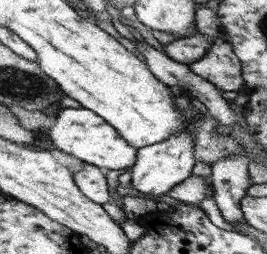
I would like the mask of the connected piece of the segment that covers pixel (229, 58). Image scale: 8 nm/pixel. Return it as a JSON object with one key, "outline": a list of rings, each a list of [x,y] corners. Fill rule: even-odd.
{"outline":[[[225,37],[214,39],[204,57],[187,67],[210,81],[222,93],[244,88],[241,62]]]}

